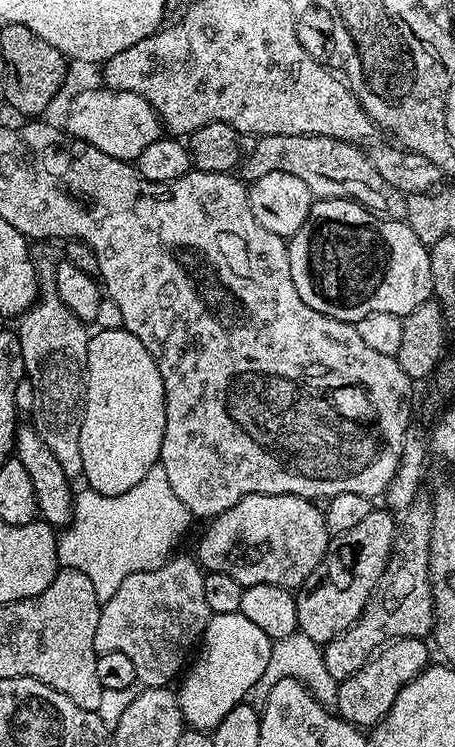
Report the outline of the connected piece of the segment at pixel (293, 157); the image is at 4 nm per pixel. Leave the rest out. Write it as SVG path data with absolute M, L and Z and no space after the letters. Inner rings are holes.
M298 134L261 136L251 145L250 151L242 161L242 176L245 181L251 182L275 172L294 174L294 178L302 178L302 182L306 182L313 197L322 200L352 200L368 211L375 212L381 218L404 220L408 211L405 193L390 186L390 182L386 182L386 178L382 178L382 174L378 174L378 170L373 166L371 155L360 148L363 147L346 140L335 140L325 136L299 136Z

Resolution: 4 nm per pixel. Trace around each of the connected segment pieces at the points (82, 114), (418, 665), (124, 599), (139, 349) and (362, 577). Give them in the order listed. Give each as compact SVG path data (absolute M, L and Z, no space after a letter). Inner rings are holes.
M109 88L101 89L84 90L71 100L64 122L65 132L112 158L135 161L150 142L161 139L162 125L159 116L140 95L116 92Z
M401 636L384 645L371 660L368 660L350 678L339 681L335 711L344 720L359 728L372 728L394 706L394 698L423 668L430 663L428 648L419 636Z
M191 555L178 556L154 570L130 574L130 578L118 586L114 598L103 601L100 610L98 630L94 634L97 653L126 654L126 658L134 662L137 681L144 688L171 685L171 680L181 675L190 653L201 643L208 625L205 569Z
M101 328L88 341L88 357L84 363L86 379L82 397L82 415L78 450L82 454L83 479L88 480L87 487L103 496L124 494L142 478L160 459L162 434L166 430L166 406L164 405L164 387L162 374L154 358L142 346L138 337L127 328Z
M373 510L358 522L358 526L346 530L346 534L329 539L328 549L318 566L295 589L298 606L298 632L323 646L335 636L343 634L363 614L364 607L392 556L392 543L396 537L398 520L391 511Z

